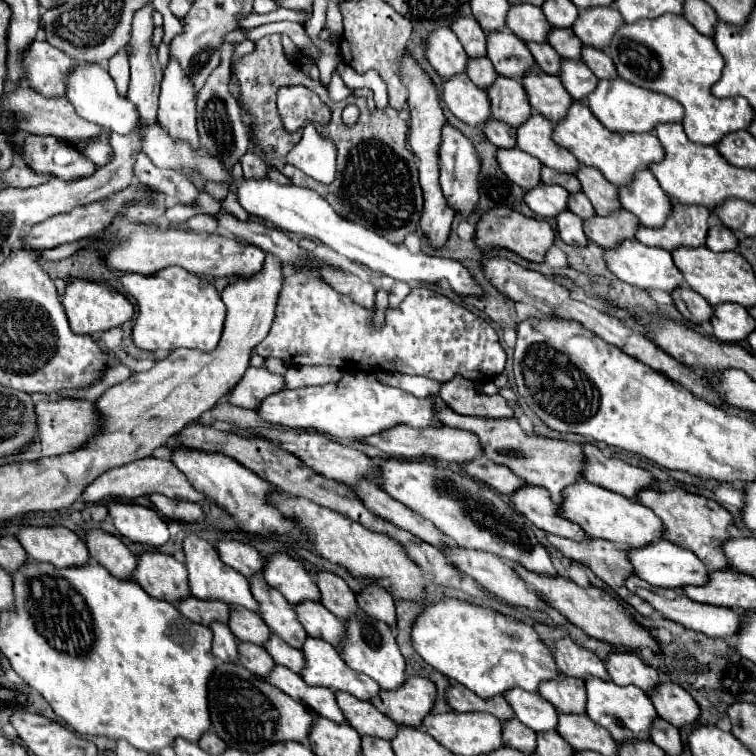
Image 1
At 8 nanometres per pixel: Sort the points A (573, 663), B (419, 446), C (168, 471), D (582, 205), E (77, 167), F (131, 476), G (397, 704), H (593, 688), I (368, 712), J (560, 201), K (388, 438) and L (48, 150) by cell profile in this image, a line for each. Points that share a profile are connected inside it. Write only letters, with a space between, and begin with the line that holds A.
A
B K
C F
D
E L
G
H
I
J

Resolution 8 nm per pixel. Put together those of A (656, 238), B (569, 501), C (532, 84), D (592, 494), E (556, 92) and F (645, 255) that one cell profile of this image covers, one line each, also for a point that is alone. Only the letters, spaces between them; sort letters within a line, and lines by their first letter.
A
B D
C E
F

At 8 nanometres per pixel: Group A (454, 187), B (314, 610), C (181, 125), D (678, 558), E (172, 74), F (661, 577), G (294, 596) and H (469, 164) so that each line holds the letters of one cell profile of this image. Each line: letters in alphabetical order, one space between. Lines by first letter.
A H
B
C E
D F
G

